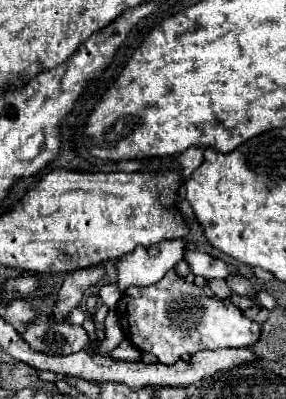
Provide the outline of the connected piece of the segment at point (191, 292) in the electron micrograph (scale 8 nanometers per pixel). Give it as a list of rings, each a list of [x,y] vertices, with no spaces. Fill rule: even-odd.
[[[174,271],[164,275],[156,285],[130,287],[124,291],[118,307],[122,331],[140,351],[154,353],[160,363],[174,363],[182,355],[192,355],[204,349],[250,347],[258,341],[260,325],[246,319],[238,307],[214,297],[210,289],[188,285]]]

